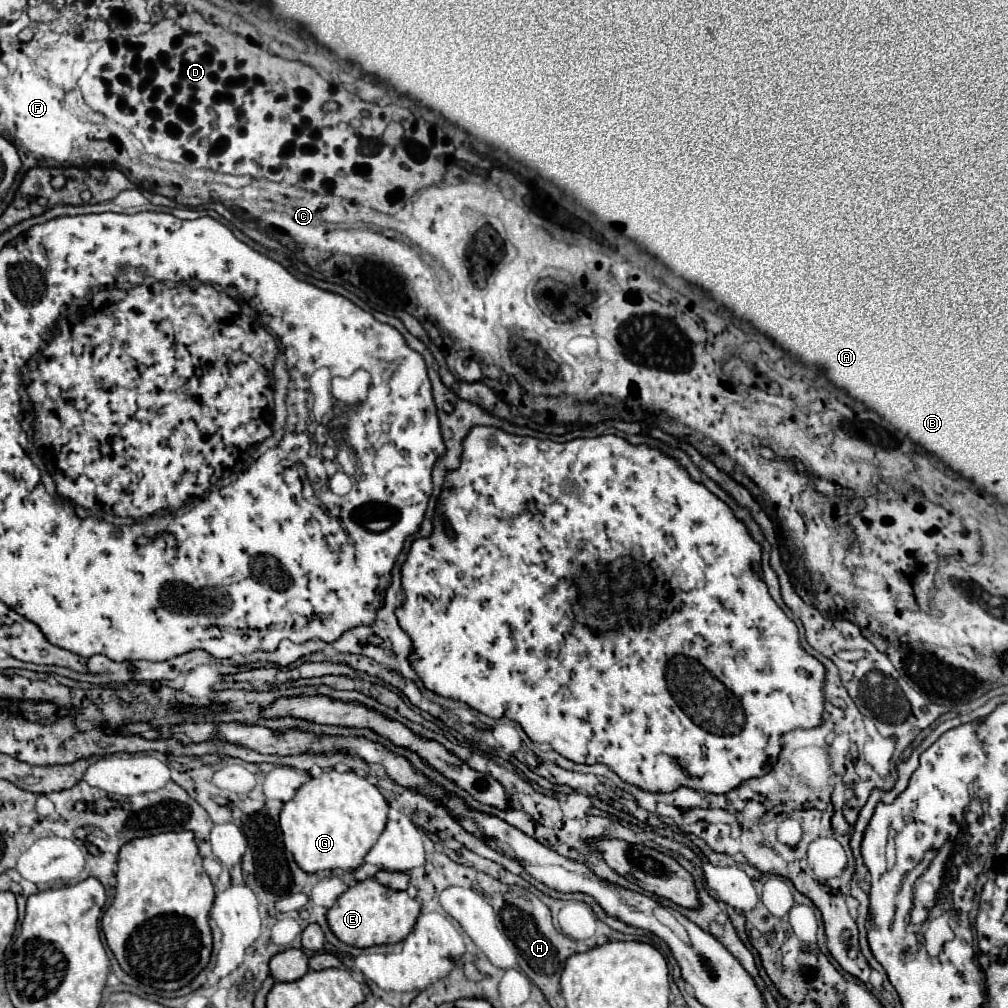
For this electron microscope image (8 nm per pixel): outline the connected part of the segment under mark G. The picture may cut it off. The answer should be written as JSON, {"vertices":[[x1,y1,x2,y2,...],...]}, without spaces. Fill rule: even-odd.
{"vertices":[[323,772,319,778,311,778,305,782,293,800,285,802,281,810,281,830,283,830,283,842,285,848,293,854,299,868,307,874,315,874,319,870,357,870,363,864,365,854,371,850,371,846,381,836,385,824,387,824,387,802,381,796,381,792,369,784,365,778,353,774,353,772]]}

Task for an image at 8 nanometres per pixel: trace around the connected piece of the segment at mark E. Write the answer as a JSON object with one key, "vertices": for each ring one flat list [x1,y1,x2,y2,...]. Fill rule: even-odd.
{"vertices":[[367,878,347,888,337,898,337,902,327,910,327,924,341,942,355,948,369,948,375,944,395,944,405,940,415,926,419,910,419,902,409,898,407,892,391,890,375,882,375,878]]}

